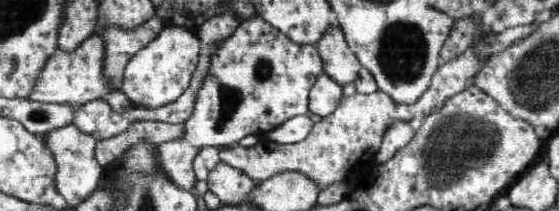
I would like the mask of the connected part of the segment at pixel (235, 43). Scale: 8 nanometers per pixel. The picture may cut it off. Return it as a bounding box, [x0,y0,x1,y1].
[157,16,323,191]

